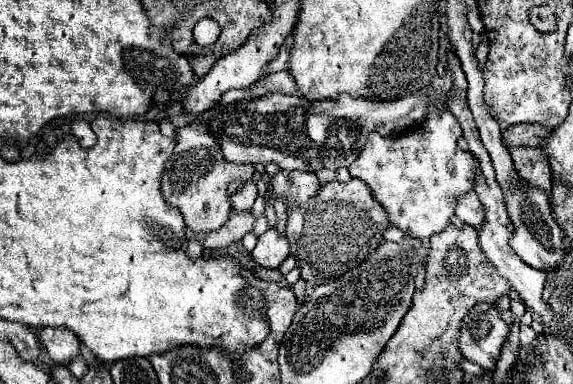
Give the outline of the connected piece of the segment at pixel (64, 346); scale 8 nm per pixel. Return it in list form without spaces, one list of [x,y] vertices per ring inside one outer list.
[[[43,327],[37,335],[57,365],[67,367],[77,355],[81,355],[79,337],[67,327]]]

